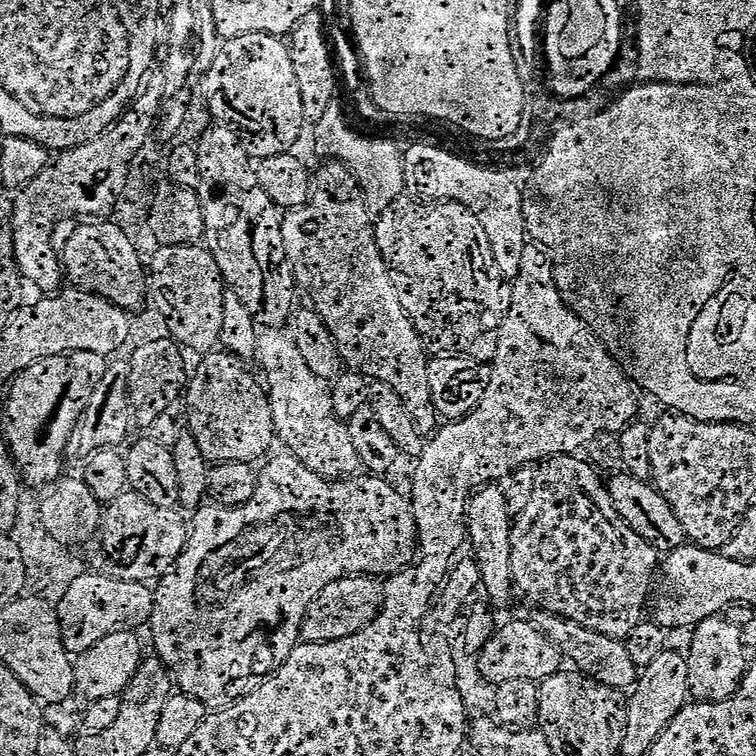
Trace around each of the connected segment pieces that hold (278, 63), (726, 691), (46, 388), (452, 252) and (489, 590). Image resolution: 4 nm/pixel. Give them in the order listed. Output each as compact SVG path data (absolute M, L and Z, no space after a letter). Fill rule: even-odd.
M246 34L224 40L214 55L204 80L209 110L220 116L216 118L223 123L243 133L248 155L257 161L291 153L306 129L306 121L289 45L278 36Z
M723 615L706 618L691 633L692 649L686 652L690 666L691 699L701 704L730 700L743 684L750 667L748 656L744 653L743 630L724 619Z
M71 352L69 356L55 356L38 362L26 371L19 372L7 389L8 395L8 430L6 437L11 448L12 458L29 484L51 486L61 479L64 468L64 451L70 448L80 416L86 410L98 382L104 377L105 357L89 352Z
M401 198L391 205L392 217L379 221L376 245L396 282L402 310L414 322L418 334L432 354L468 356L488 364L498 354L498 338L512 305L512 285L501 272L486 234L486 226L470 209L451 202L421 202Z
M485 486L472 494L468 501L468 540L480 567L482 592L489 596L497 609L504 608L512 600L514 581L512 578L512 525L514 517L508 509L505 489L500 486ZM496 604L497 605L496 605ZM500 607L500 608L499 608Z

